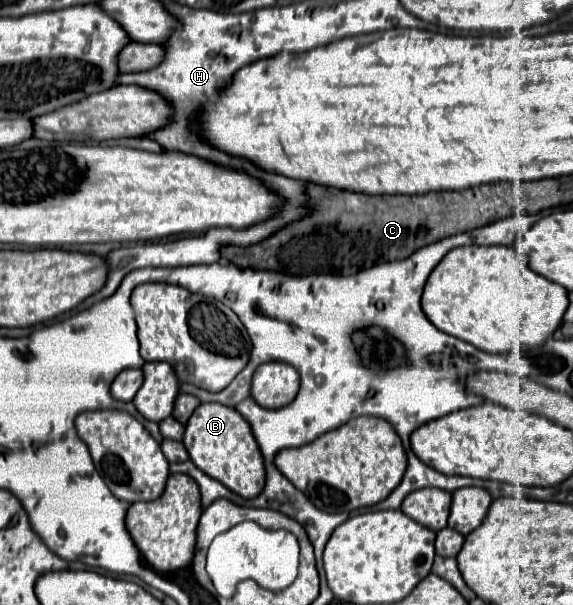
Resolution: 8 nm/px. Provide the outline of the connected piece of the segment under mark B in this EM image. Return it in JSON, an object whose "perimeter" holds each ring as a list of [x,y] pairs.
{"perimeter":[[[201,404],[187,422],[183,444],[193,464],[207,476],[219,480],[241,498],[257,498],[265,486],[263,454],[251,434],[249,422],[235,410],[223,404]]]}

